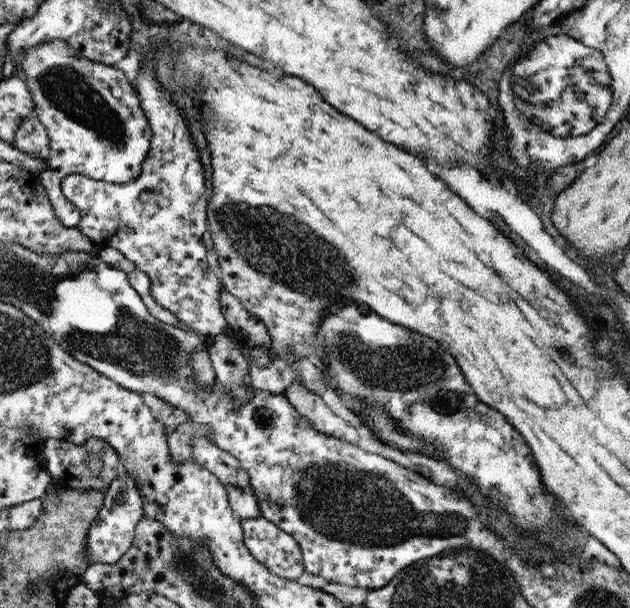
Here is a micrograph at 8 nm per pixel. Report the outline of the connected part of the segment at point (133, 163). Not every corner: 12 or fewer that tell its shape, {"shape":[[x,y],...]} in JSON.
{"shape":[[65,39],[23,76],[47,128],[39,174],[61,224],[61,182],[136,179],[152,128],[123,70]]}

